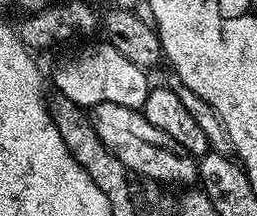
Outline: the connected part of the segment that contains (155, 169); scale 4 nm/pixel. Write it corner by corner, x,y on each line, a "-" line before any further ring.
103,101
99,105
90,106
89,116
93,123
93,131
97,131
101,143
105,143
105,147
109,147
109,151
113,151
113,155
117,155
117,159
121,159
121,163
125,163
125,167
129,167
139,176
156,183
172,181
175,185
187,185
183,187
191,187
196,184
199,176
196,158
182,149
180,145
175,145
173,139
169,139
169,135
165,135
165,131
157,131
157,127
153,127
153,123
149,123
149,119
145,119
142,111
121,107
121,103
105,103

